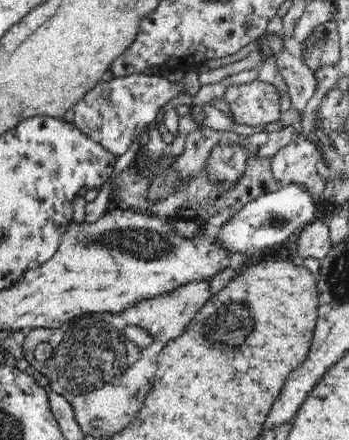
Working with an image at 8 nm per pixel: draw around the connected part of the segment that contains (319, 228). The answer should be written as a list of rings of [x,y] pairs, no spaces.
[[[324,214],[297,231],[297,236],[297,253],[303,259],[314,257],[319,261],[329,253],[332,247]]]

